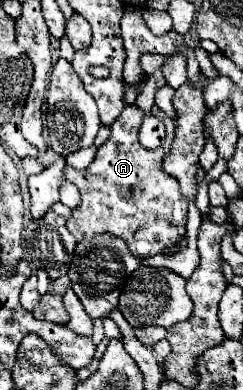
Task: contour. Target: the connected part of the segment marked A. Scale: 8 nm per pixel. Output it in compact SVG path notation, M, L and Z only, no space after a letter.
M124 103L120 117L112 123L110 139L98 147L90 167L78 171L66 165L64 177L78 187L82 197L80 205L72 209L72 215L66 219L70 233L78 241L110 231L128 243L134 257L148 257L162 253L164 247L174 245L186 233L186 197L180 191L178 179L168 175L162 167L162 161L174 141L174 121L158 107L154 107L152 113L158 115L168 129L164 145L156 149L144 149L140 145L138 129L144 113L138 105Z

